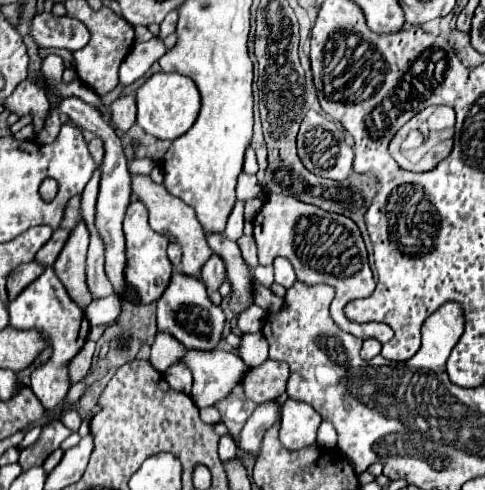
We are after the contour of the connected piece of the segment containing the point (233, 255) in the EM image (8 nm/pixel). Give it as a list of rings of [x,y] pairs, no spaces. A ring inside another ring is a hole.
[[[207,234],[207,244],[225,262],[227,278],[231,282],[231,296],[227,306],[235,316],[239,316],[253,304],[253,272],[243,260],[237,242],[227,240],[225,234]]]

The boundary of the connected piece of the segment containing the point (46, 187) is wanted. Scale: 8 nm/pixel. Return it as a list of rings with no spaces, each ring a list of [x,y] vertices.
[[[45,178],[41,182],[41,188],[39,188],[39,194],[43,200],[53,200],[55,194],[57,194],[57,182],[53,178]]]

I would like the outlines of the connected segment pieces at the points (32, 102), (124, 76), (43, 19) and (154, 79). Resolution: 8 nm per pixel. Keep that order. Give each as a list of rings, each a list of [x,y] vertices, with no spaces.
[[[23,80],[15,88],[15,92],[5,100],[5,110],[17,114],[19,118],[31,114],[33,116],[31,126],[35,126],[35,134],[37,134],[39,130],[43,130],[43,122],[47,120],[49,102],[39,86],[35,86],[29,80]]]
[[[151,38],[149,42],[143,44],[135,44],[119,68],[119,84],[129,86],[137,78],[141,78],[151,68],[151,64],[159,60],[165,52],[167,48],[157,38]]]
[[[49,12],[35,14],[31,18],[31,36],[41,48],[65,48],[79,50],[89,42],[89,30],[69,16],[53,16]]]
[[[157,72],[137,90],[137,124],[159,140],[175,140],[193,126],[201,108],[199,100],[199,90],[191,78],[177,72]]]

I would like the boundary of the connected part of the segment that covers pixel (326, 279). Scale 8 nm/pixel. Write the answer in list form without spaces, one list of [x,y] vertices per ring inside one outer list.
[[[269,192],[263,208],[253,220],[253,236],[257,240],[257,250],[259,250],[259,264],[267,266],[273,264],[277,256],[285,256],[297,274],[299,282],[305,284],[331,284],[337,294],[335,300],[331,302],[331,318],[335,324],[357,336],[357,338],[367,338],[373,336],[381,344],[389,342],[393,338],[391,326],[379,322],[367,322],[357,324],[345,318],[345,304],[355,298],[367,298],[375,290],[375,280],[369,268],[367,260],[367,248],[363,242],[363,236],[355,222],[343,214],[333,214],[325,212],[313,204],[305,204],[293,196],[283,196]]]

